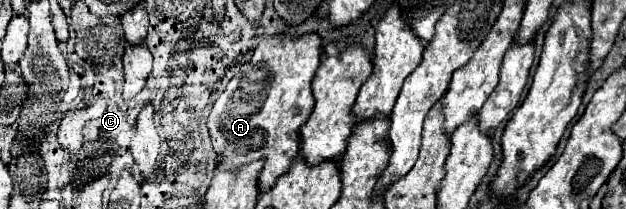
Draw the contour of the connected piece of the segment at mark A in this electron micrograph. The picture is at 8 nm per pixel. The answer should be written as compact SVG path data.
M280 34L258 44L250 62L228 82L206 122L212 148L224 170L238 172L244 164L264 160L264 168L258 174L260 192L268 192L278 176L288 172L300 152L298 128L308 120L315 105L310 82L320 66L320 56L320 36L316 34L298 40Z

